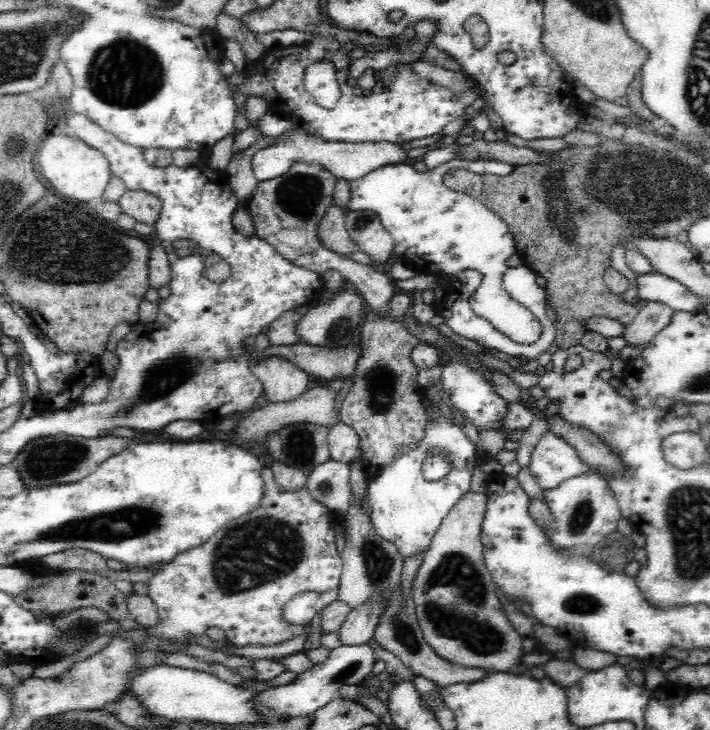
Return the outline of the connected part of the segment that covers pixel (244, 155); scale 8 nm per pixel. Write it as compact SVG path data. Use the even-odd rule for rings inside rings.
M265 136L241 153L233 154L225 172L231 191L236 195L240 204L246 204L259 183L258 179L254 177L254 170L252 169L254 154L264 147L277 144L279 141L273 136Z

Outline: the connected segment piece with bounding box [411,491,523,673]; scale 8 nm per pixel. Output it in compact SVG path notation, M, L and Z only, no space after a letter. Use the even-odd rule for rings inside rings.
M468 491L433 534L411 586L424 641L451 664L496 673L514 670L522 660L522 638L509 626L483 557L480 536L487 495Z

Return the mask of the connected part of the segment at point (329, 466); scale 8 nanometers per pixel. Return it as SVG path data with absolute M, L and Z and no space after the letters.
M328 460L320 466L312 469L306 480L306 491L310 492L310 495L316 499L316 501L322 503L331 512L340 510L342 514L346 514L350 506L351 488L350 488L350 464L338 462L335 460Z

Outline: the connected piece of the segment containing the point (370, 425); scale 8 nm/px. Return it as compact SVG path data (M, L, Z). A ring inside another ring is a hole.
M366 310L360 328L357 342L363 351L350 376L352 388L343 398L340 418L358 433L360 464L366 478L374 478L393 458L398 446L419 443L424 436L427 426L424 397L416 379L418 369L410 357L410 350L421 342L410 334L403 321L377 317L371 310Z

